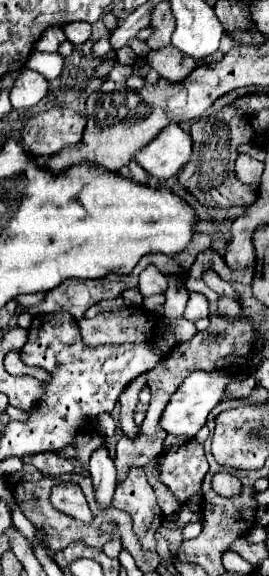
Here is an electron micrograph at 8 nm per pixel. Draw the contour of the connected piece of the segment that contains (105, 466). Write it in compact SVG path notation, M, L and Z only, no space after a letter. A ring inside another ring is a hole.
M100 446L92 454L88 464L90 464L90 476L94 480L94 492L96 492L98 504L110 506L112 494L116 490L116 468L114 468L114 460L112 460L108 448Z

